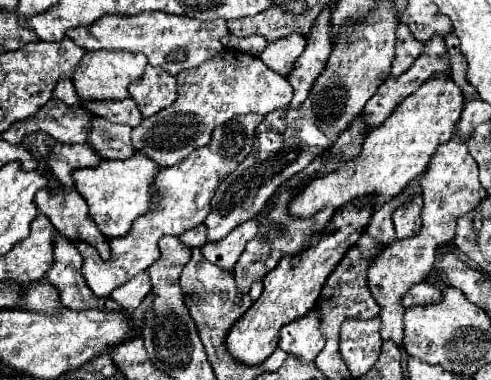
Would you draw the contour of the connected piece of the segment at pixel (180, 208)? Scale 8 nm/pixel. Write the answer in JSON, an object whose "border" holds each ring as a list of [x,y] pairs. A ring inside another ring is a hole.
{"border":[[[257,114],[237,116],[229,120],[229,124],[225,124],[223,128],[215,128],[213,138],[207,146],[197,148],[183,162],[163,168],[155,178],[155,188],[161,192],[161,200],[153,204],[151,214],[145,214],[133,222],[133,228],[127,236],[111,238],[109,262],[103,262],[89,244],[77,244],[77,250],[83,256],[83,276],[95,296],[109,296],[117,286],[129,282],[133,276],[149,268],[159,258],[157,242],[163,236],[181,236],[207,218],[207,214],[211,212],[211,198],[219,182],[225,180],[225,176],[229,176],[239,166],[239,162],[245,160],[245,156],[249,156],[255,140],[255,126],[261,124],[261,120],[263,118]]]}

